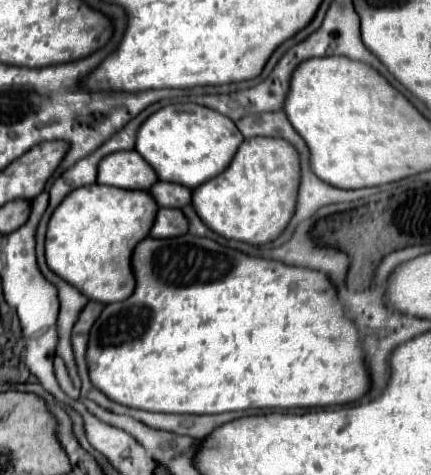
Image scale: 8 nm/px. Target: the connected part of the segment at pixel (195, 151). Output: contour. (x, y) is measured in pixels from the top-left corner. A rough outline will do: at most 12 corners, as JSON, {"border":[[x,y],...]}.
{"border":[[169,104],[135,150],[159,180],[197,188],[231,164],[243,134],[201,104]]}

